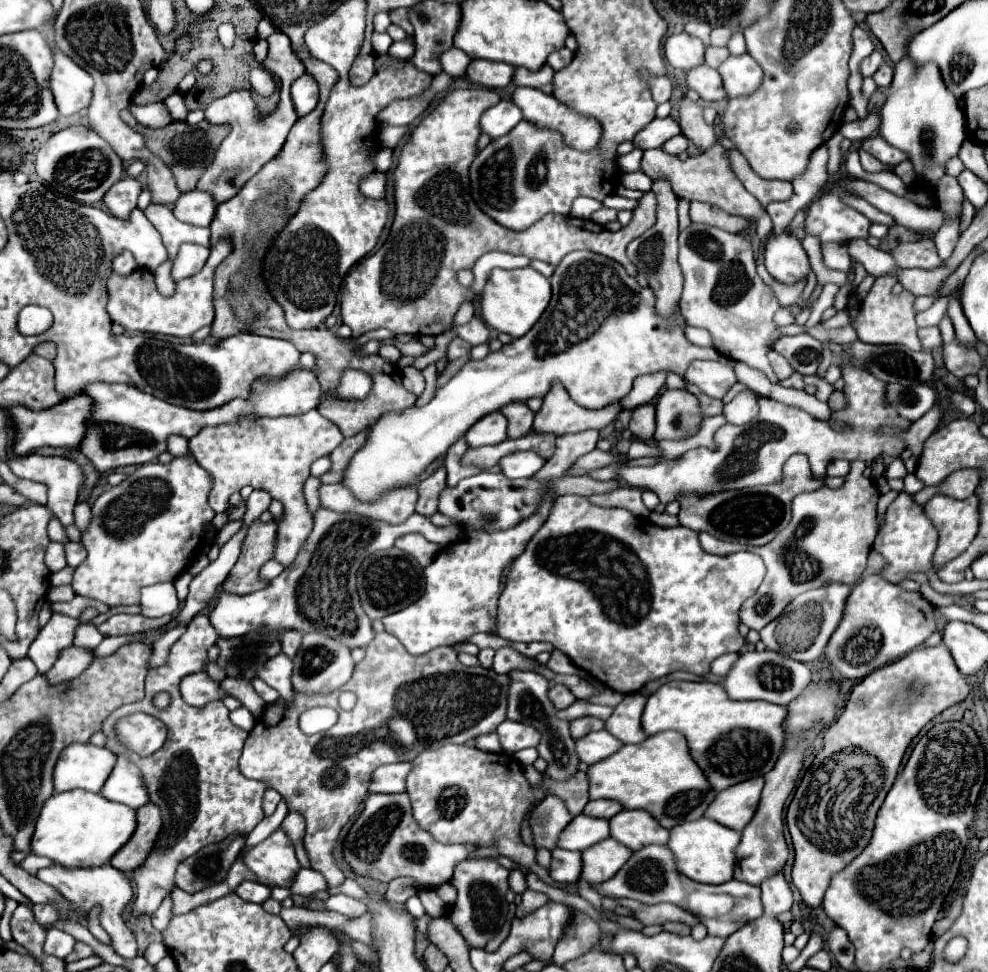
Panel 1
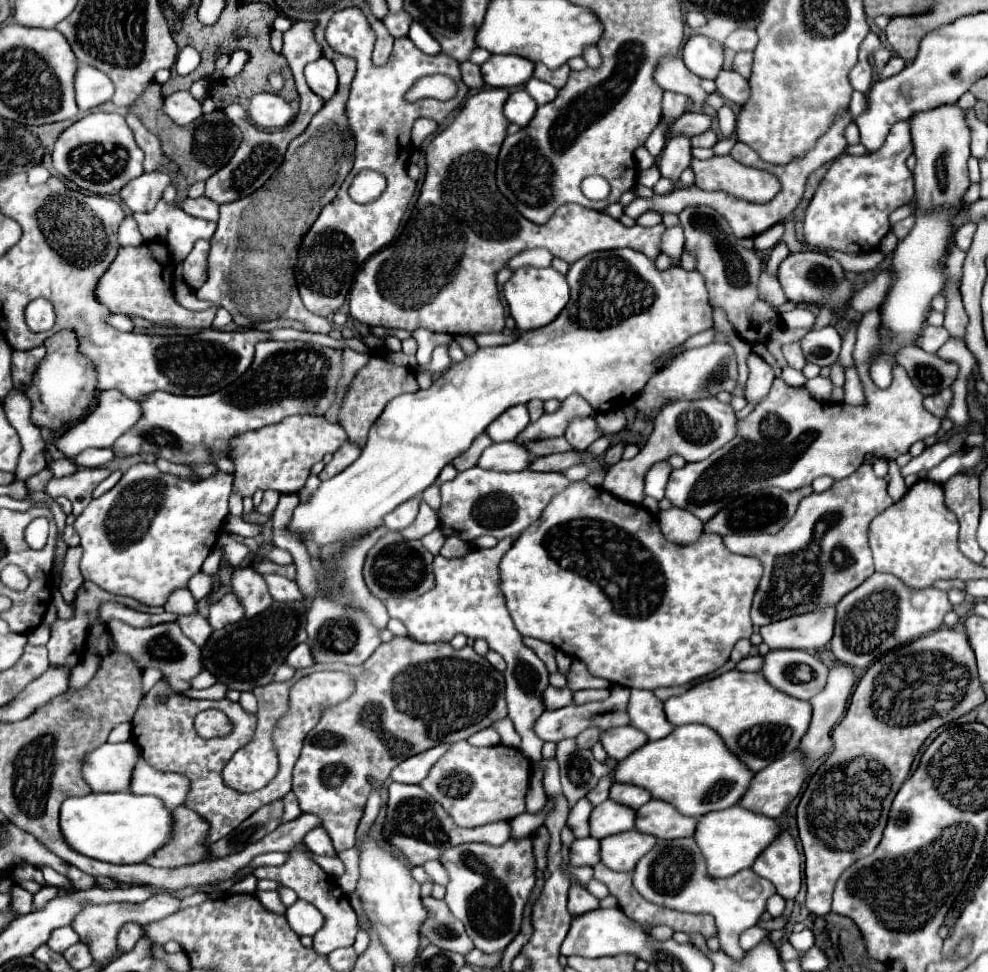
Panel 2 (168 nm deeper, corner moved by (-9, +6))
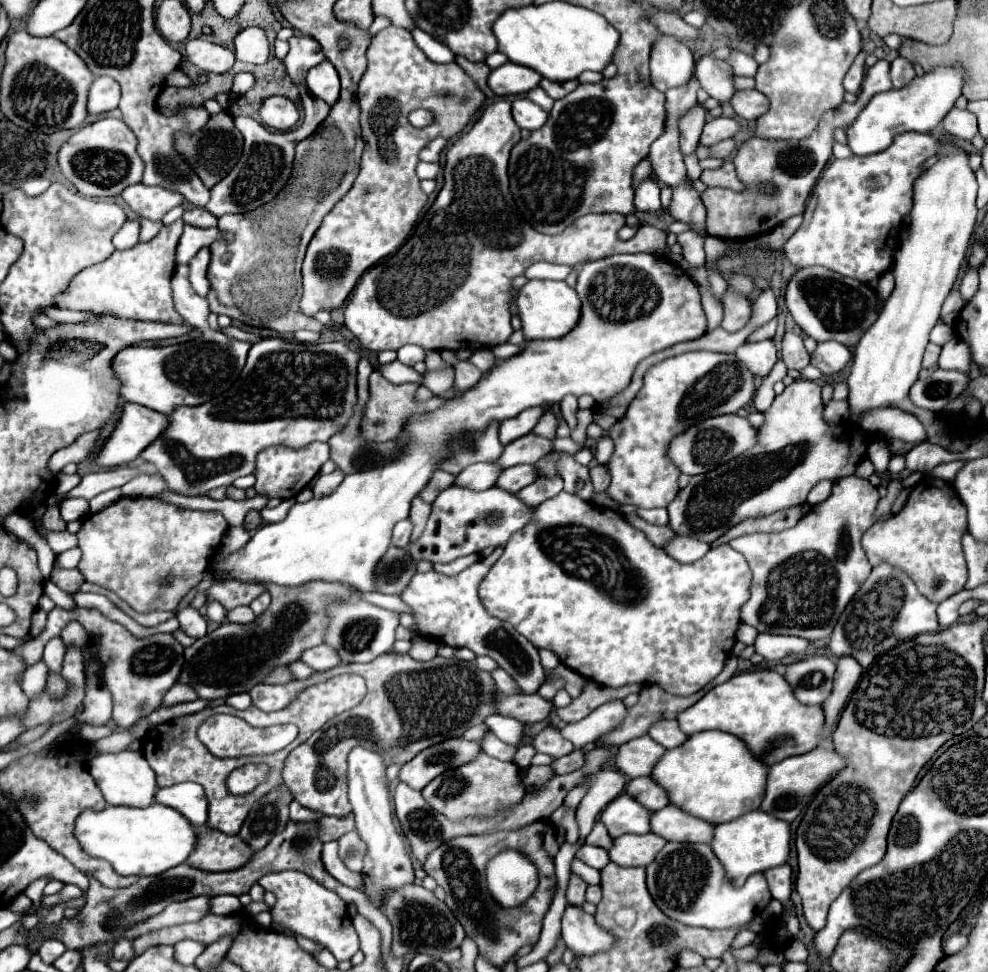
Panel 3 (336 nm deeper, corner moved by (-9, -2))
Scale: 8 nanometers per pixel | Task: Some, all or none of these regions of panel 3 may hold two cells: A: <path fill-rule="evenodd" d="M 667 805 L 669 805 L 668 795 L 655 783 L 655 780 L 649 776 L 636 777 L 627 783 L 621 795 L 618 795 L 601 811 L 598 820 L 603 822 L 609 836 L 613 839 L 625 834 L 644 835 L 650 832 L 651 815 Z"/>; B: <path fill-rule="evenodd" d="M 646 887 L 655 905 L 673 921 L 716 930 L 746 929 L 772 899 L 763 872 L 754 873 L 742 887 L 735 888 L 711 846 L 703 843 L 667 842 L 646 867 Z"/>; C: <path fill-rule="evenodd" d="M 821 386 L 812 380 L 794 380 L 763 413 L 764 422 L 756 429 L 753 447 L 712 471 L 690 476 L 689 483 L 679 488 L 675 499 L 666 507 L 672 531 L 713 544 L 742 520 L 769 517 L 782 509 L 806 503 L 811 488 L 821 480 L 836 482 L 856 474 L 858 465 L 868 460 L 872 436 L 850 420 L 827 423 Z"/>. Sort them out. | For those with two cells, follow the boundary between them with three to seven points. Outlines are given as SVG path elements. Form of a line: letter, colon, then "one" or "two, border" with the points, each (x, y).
A: two, border (623, 793), (634, 798), (651, 814)
B: one
C: one

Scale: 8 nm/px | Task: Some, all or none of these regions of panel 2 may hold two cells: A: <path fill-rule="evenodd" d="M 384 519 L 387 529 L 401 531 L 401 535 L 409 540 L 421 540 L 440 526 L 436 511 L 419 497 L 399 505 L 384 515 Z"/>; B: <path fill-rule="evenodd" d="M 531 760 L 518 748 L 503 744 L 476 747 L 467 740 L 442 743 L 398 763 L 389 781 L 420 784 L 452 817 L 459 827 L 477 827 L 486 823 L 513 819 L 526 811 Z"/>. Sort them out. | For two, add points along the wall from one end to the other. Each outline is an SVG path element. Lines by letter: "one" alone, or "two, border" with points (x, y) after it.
A: two, border (420, 500), (417, 514), (412, 522), (400, 530)
B: two, border (451, 744), (428, 770), (420, 783)

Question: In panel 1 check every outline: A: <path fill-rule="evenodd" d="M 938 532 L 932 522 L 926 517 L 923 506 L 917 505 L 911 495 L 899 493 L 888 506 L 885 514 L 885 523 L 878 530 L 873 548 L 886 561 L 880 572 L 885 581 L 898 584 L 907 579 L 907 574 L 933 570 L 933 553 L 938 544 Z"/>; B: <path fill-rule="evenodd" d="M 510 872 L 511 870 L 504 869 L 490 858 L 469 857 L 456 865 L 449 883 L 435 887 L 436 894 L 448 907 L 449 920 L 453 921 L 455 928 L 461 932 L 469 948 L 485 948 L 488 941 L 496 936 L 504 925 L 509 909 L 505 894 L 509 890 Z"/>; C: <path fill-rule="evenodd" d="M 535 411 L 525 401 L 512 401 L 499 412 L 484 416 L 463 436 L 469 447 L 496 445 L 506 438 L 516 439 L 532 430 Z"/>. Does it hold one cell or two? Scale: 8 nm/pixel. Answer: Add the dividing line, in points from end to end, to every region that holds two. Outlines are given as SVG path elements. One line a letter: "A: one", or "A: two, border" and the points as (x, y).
A: one
B: two, border (449, 883), (456, 890), (456, 898), (448, 907)
C: two, border (498, 412), (506, 420), (507, 437)

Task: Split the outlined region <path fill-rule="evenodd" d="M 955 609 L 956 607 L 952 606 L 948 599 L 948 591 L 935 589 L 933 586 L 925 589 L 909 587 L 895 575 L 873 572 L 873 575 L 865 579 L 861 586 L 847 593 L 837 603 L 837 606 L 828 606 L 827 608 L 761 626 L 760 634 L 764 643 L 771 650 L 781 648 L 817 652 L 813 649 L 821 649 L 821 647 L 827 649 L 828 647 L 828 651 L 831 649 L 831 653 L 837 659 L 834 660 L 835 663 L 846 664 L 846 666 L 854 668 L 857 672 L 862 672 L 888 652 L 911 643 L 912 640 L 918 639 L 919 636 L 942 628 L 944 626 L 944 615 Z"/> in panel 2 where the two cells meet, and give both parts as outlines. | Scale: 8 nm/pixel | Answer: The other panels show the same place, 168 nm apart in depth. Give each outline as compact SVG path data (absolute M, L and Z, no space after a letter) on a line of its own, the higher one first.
M873 572L835 606L834 633L828 651L831 649L835 655L835 663L862 672L888 652L942 628L944 615L955 609L948 599L948 591L933 586L925 589L909 587L895 575Z
M828 606L761 626L760 634L771 650L781 648L817 652L813 649L829 647L835 616L835 606Z

